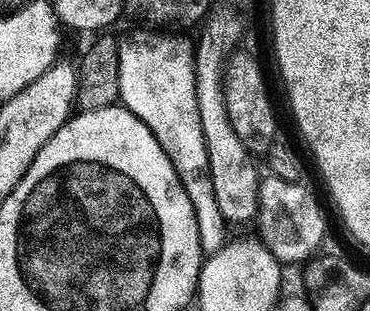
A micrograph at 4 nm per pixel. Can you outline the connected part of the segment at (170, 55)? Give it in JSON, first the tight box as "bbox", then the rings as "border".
{"bbox":[119,28,228,255],"border":[[[140,28],[124,38],[119,39],[119,92],[121,103],[125,109],[138,116],[151,130],[151,134],[167,159],[174,167],[179,182],[186,189],[195,219],[198,220],[200,248],[207,255],[224,246],[227,241],[228,224],[218,211],[214,199],[213,185],[209,176],[209,158],[205,148],[205,138],[202,136],[201,118],[198,116],[196,96],[195,45],[189,38],[178,36],[176,32],[163,32],[150,28]]]}

